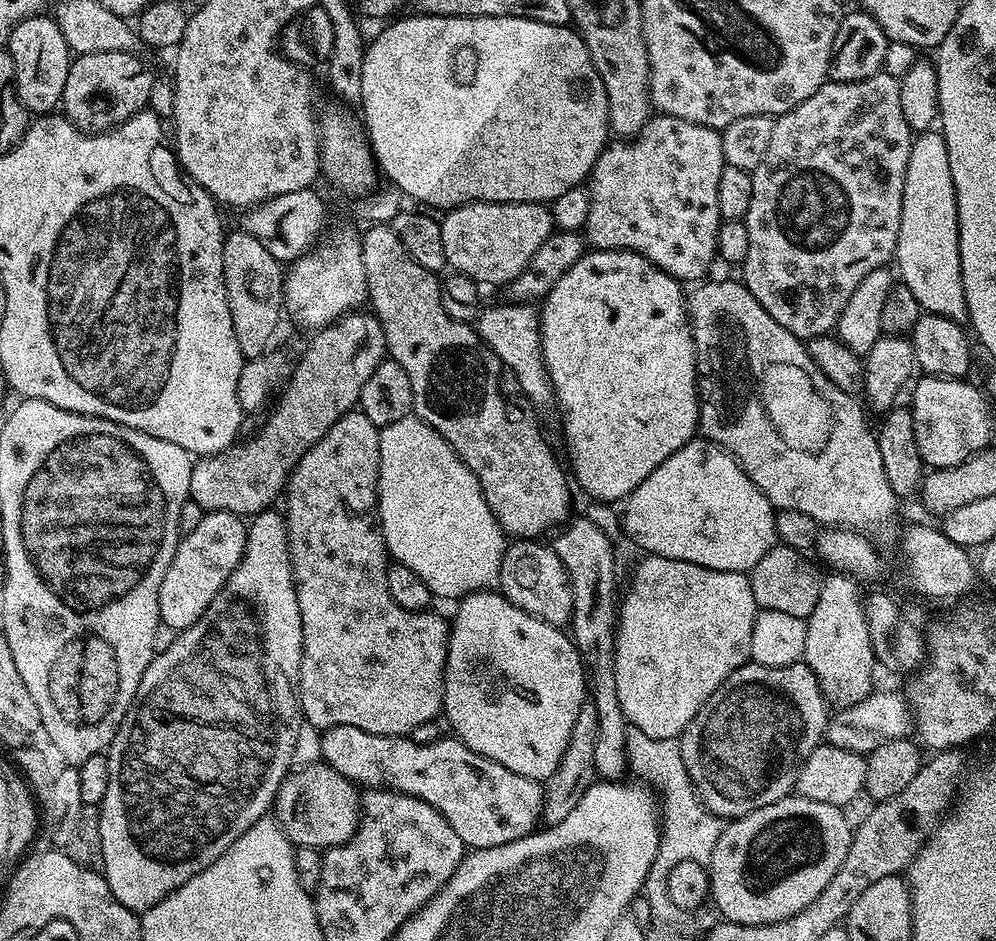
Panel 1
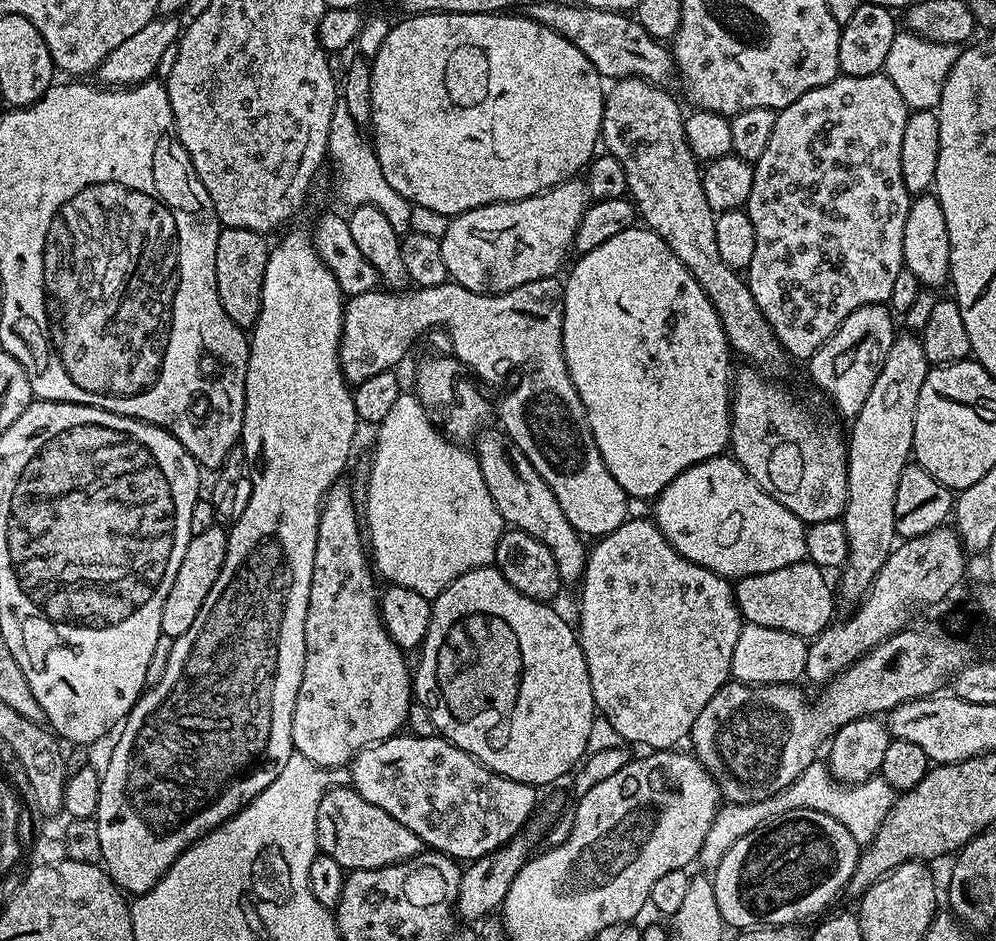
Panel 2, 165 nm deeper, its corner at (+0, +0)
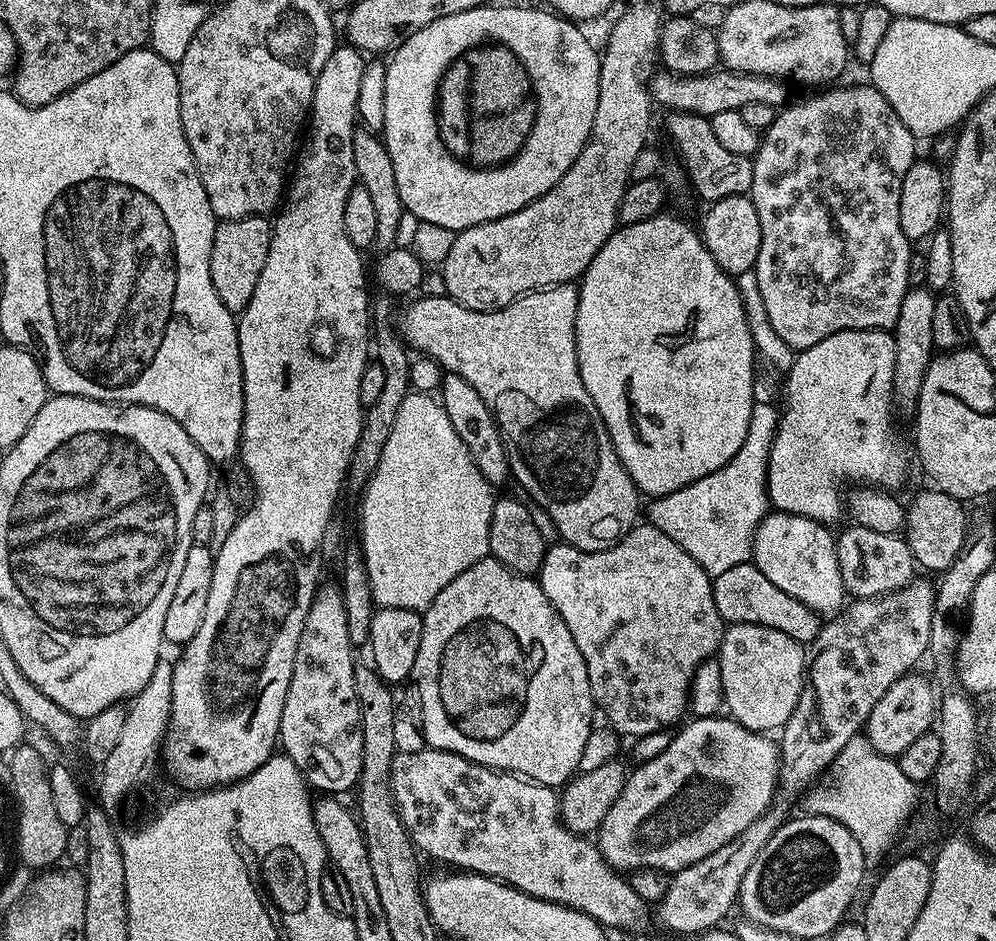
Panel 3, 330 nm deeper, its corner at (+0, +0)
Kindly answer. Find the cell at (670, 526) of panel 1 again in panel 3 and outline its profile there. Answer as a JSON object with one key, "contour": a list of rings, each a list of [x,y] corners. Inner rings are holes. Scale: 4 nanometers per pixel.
{"contour":[[[769,511],[757,527],[753,538],[751,563],[774,582],[779,590],[797,599],[820,618],[832,618],[845,607],[846,593],[842,582],[842,570],[838,570],[838,554],[836,553],[836,536],[828,533],[823,523],[805,516],[795,516],[789,512]]]}

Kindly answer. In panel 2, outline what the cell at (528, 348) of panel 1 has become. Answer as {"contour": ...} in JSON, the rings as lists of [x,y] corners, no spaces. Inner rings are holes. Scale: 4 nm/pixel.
{"contour":[[[547,276],[541,280],[534,282],[526,282],[522,286],[518,286],[509,292],[498,292],[489,294],[486,292],[475,292],[474,290],[466,290],[466,286],[455,282],[447,282],[438,286],[430,286],[429,288],[421,288],[419,290],[401,291],[397,294],[392,290],[377,290],[367,292],[366,294],[358,294],[351,297],[344,305],[344,329],[340,335],[340,365],[344,370],[344,379],[349,385],[355,386],[366,382],[366,378],[374,378],[374,374],[382,374],[383,372],[391,372],[397,366],[396,363],[407,354],[412,348],[412,343],[416,339],[423,337],[425,334],[433,330],[442,330],[450,334],[452,339],[453,353],[461,365],[464,364],[469,368],[467,371],[471,373],[477,381],[492,384],[495,380],[503,378],[507,372],[512,372],[515,368],[520,368],[524,364],[524,377],[517,382],[516,388],[512,388],[500,400],[500,424],[505,436],[518,450],[522,450],[522,454],[526,454],[526,458],[530,458],[530,466],[534,466],[534,470],[538,470],[538,474],[546,482],[546,486],[550,486],[550,490],[554,490],[554,498],[558,498],[558,502],[562,506],[562,514],[566,514],[566,518],[570,518],[570,526],[574,526],[574,530],[578,530],[580,535],[585,538],[603,538],[608,536],[614,530],[618,530],[618,526],[622,526],[624,521],[629,519],[627,514],[627,502],[629,496],[622,490],[622,486],[618,486],[618,482],[614,478],[614,474],[610,474],[610,470],[606,466],[606,462],[602,458],[602,454],[598,450],[598,442],[594,442],[594,434],[590,430],[590,422],[586,410],[582,406],[582,398],[578,398],[578,390],[574,390],[574,382],[568,373],[566,366],[566,358],[564,351],[560,345],[562,338],[562,322],[564,321],[564,286],[556,276]]]}

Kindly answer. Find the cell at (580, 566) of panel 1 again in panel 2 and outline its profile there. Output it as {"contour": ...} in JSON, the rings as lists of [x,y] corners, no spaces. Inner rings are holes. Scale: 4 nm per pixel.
{"contour":[[[485,431],[479,437],[474,452],[480,462],[486,490],[490,490],[490,498],[494,498],[498,514],[502,514],[505,525],[538,538],[538,542],[542,542],[542,546],[546,546],[546,550],[554,554],[554,566],[558,566],[558,574],[565,585],[579,585],[584,579],[584,567],[588,561],[589,549],[586,547],[585,537],[574,530],[574,526],[570,526],[570,518],[562,514],[562,506],[558,498],[554,498],[554,490],[550,490],[538,470],[530,466],[530,458],[526,458],[526,454],[515,447],[510,451],[508,437],[503,431],[495,431]]]}

